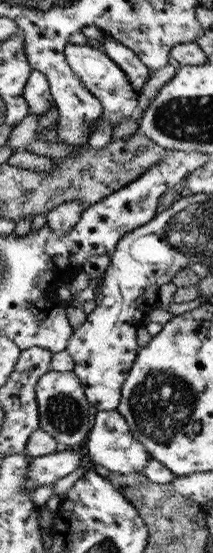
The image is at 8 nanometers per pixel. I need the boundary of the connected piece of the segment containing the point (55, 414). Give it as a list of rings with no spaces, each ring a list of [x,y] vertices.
[[[54,370],[45,372],[35,384],[36,402],[39,410],[39,429],[54,437],[60,444],[66,446],[78,446],[92,428],[94,408],[90,406],[89,400],[84,396],[85,388],[80,384],[81,379],[73,373],[56,372]]]

